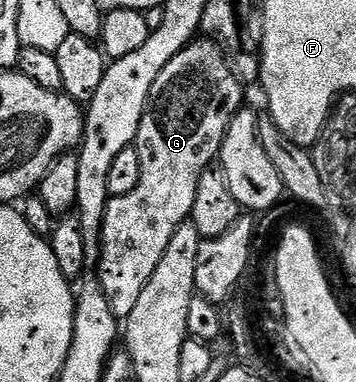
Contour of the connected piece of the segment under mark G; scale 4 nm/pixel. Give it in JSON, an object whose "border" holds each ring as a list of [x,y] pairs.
{"border":[[[205,36],[172,56],[172,60],[164,64],[164,72],[156,76],[156,84],[152,84],[136,139],[136,149],[140,156],[140,184],[136,184],[128,196],[116,196],[107,204],[100,239],[100,257],[96,262],[96,280],[119,320],[126,319],[128,312],[132,312],[140,292],[144,292],[144,284],[148,284],[152,272],[156,272],[156,264],[160,264],[176,228],[188,221],[192,204],[196,204],[200,176],[215,165],[222,152],[228,124],[243,109],[242,90],[244,84],[230,65],[226,51]]]}

